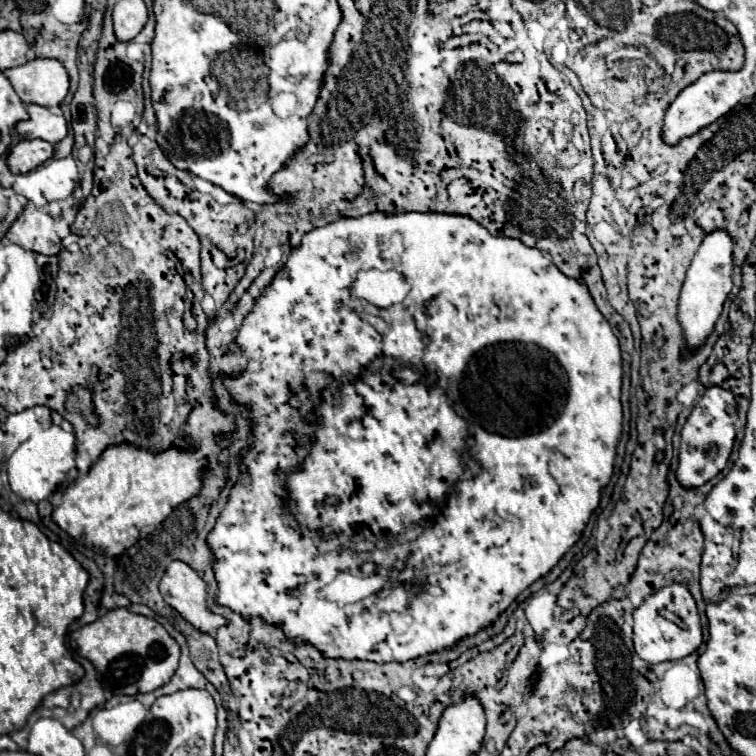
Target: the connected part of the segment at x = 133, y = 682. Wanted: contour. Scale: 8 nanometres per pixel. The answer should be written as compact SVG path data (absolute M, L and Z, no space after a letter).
M110 609L94 623L76 629L70 635L70 645L78 655L94 663L104 689L126 695L148 693L166 685L180 659L180 645L160 623L128 609Z

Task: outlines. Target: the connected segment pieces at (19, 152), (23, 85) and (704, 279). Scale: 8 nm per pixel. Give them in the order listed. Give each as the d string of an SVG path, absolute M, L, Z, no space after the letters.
M24 139L18 145L12 147L10 155L8 155L8 167L12 173L28 173L34 167L42 165L44 161L52 159L56 153L52 143L46 143L42 139Z
M32 59L20 67L6 69L4 75L24 103L44 107L60 105L68 93L68 71L58 59Z
M714 229L704 237L686 273L686 281L682 285L682 295L680 295L678 319L684 329L688 349L694 349L706 341L706 337L714 329L718 315L722 313L722 305L732 289L732 249L734 249L732 235L726 229Z

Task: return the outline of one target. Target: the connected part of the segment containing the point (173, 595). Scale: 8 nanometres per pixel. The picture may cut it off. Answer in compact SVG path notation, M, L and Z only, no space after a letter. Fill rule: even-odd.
M172 561L160 581L160 593L164 601L176 609L186 621L208 635L216 635L216 629L228 625L222 615L208 609L206 583L202 577L182 561Z

